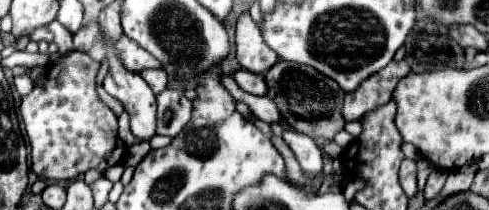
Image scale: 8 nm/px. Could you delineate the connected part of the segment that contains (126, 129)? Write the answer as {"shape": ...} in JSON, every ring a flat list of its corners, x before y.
{"shape":[[126,111,118,117,118,136,127,146,134,144,134,136,130,129,130,116]]}

